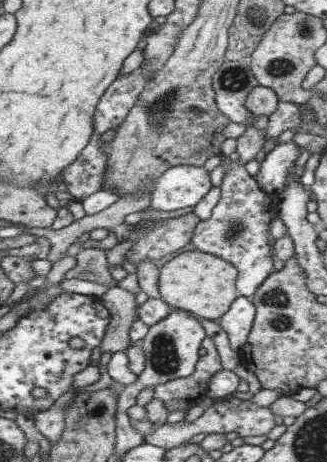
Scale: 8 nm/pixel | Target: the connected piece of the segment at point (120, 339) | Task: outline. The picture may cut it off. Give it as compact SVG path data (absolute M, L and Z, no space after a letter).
M111 287L100 297L109 311L110 323L105 337L101 341L100 351L116 353L129 347L129 330L138 317L136 293L119 287Z

